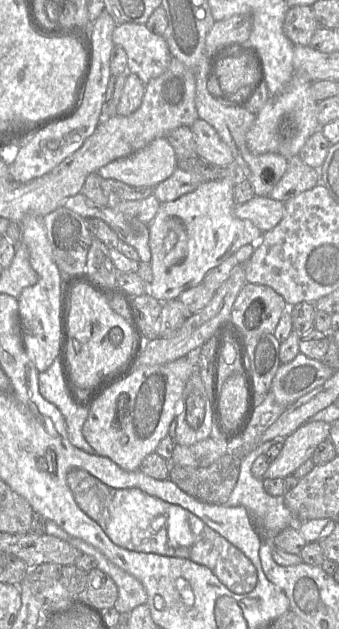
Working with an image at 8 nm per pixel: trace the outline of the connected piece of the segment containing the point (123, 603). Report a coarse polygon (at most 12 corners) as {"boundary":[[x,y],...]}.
{"boundary":[[51,520],[46,534],[92,556],[118,588],[114,608],[131,613],[147,602],[140,581],[110,562],[98,549],[69,535]]}

